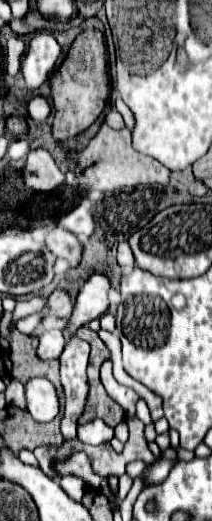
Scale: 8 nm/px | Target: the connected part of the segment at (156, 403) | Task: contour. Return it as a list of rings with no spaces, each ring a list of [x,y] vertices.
[[[130,379],[130,387],[134,387],[134,389],[138,391],[138,395],[148,403],[152,421],[158,421],[158,419],[162,417],[162,399],[160,399],[156,393],[150,393],[146,387],[142,387],[140,383],[136,383],[136,381],[132,381],[132,379]]]

